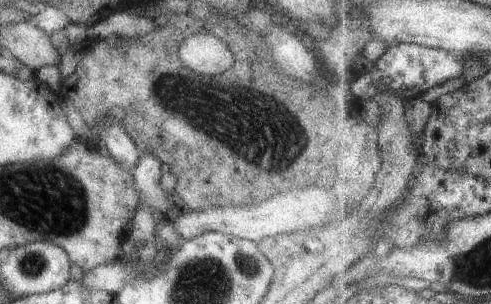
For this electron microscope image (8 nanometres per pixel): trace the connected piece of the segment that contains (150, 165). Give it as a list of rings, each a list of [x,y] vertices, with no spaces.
[[[142,154],[133,168],[132,176],[135,180],[135,190],[139,196],[139,203],[145,202],[147,206],[156,209],[161,221],[168,221],[174,216],[178,209],[172,197],[167,196],[165,188],[161,183],[163,174],[161,172],[162,162],[155,154]]]

